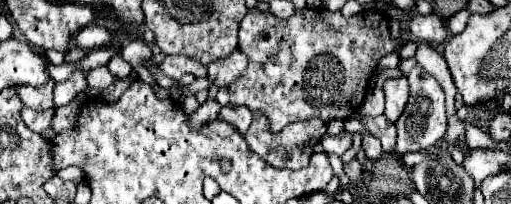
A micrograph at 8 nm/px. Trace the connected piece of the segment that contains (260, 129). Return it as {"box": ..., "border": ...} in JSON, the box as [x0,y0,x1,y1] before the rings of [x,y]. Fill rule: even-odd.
{"box":[246,113,326,169],"border":[[[254,113],[254,121],[250,129],[246,131],[246,141],[250,149],[260,155],[264,161],[268,161],[274,167],[286,167],[286,169],[304,169],[308,167],[310,155],[314,153],[314,147],[320,143],[320,139],[326,135],[326,123],[318,119],[308,119],[308,121],[296,121],[286,125],[280,133],[270,131],[268,117],[264,113]]]}

